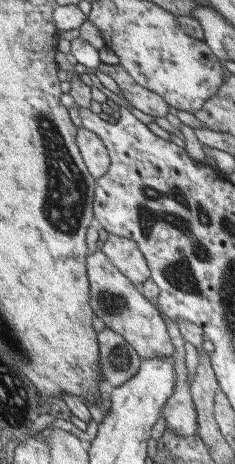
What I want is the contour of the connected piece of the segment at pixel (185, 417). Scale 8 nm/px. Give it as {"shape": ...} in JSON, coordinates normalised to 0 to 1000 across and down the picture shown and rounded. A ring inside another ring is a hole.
{"shape":[[[706,685],[706,703],[723,703],[723,735],[740,741],[740,756],[723,772],[736,776],[732,795],[749,806],[736,851],[702,866],[689,899],[706,907],[702,920],[753,940],[826,940],[838,929],[838,903],[813,845],[804,843],[804,813],[783,787],[783,733],[762,716],[753,696]]]}

